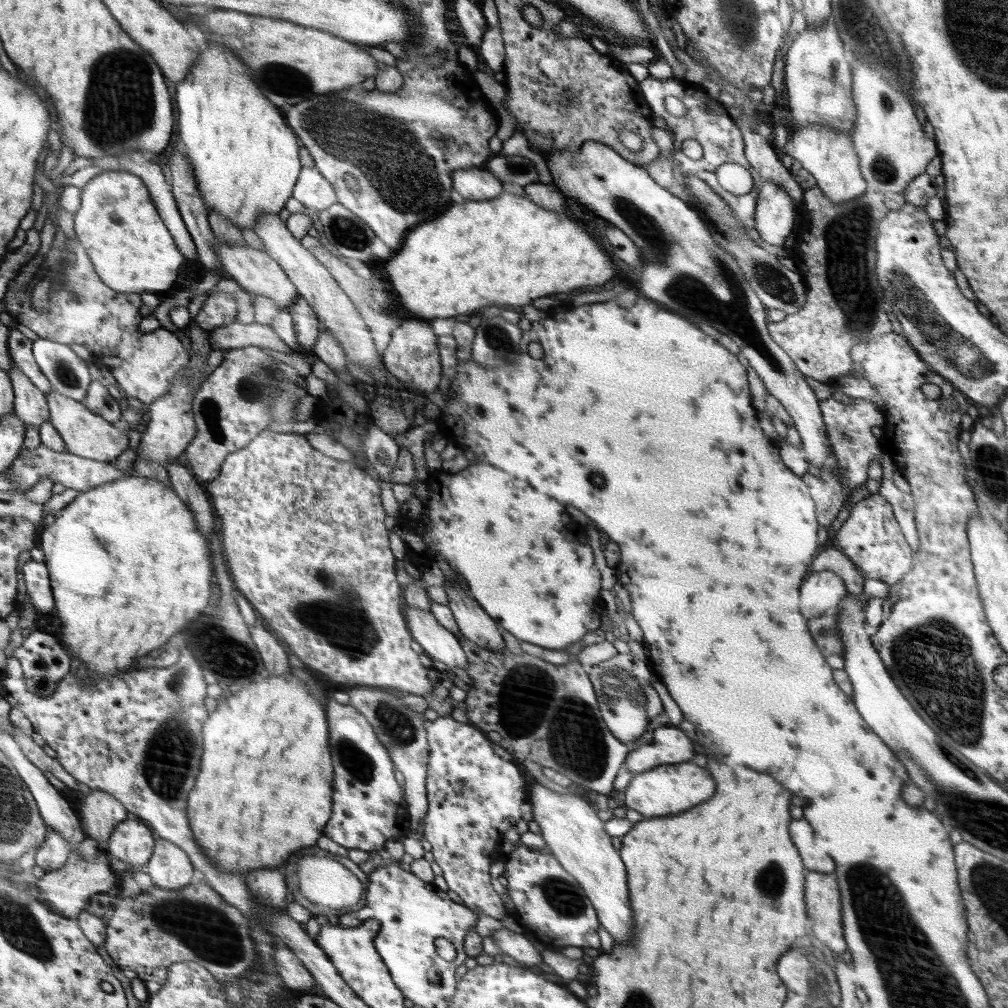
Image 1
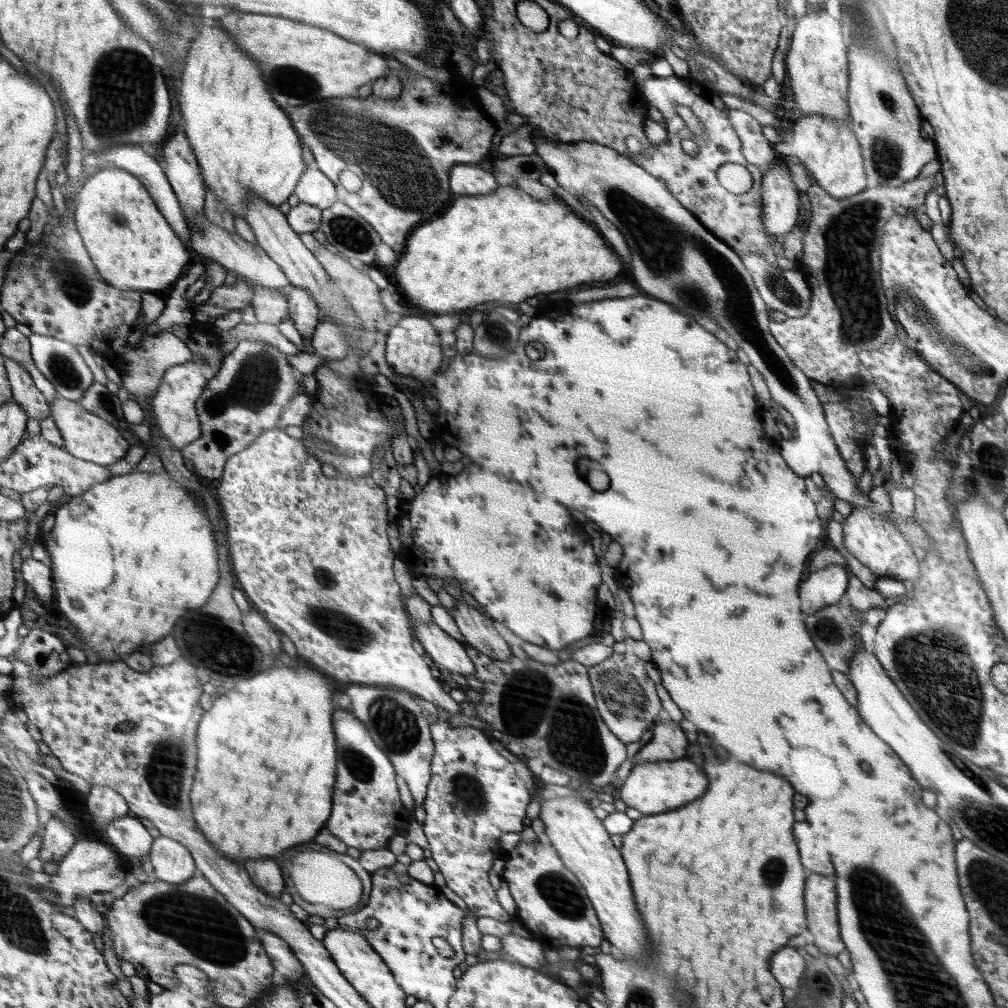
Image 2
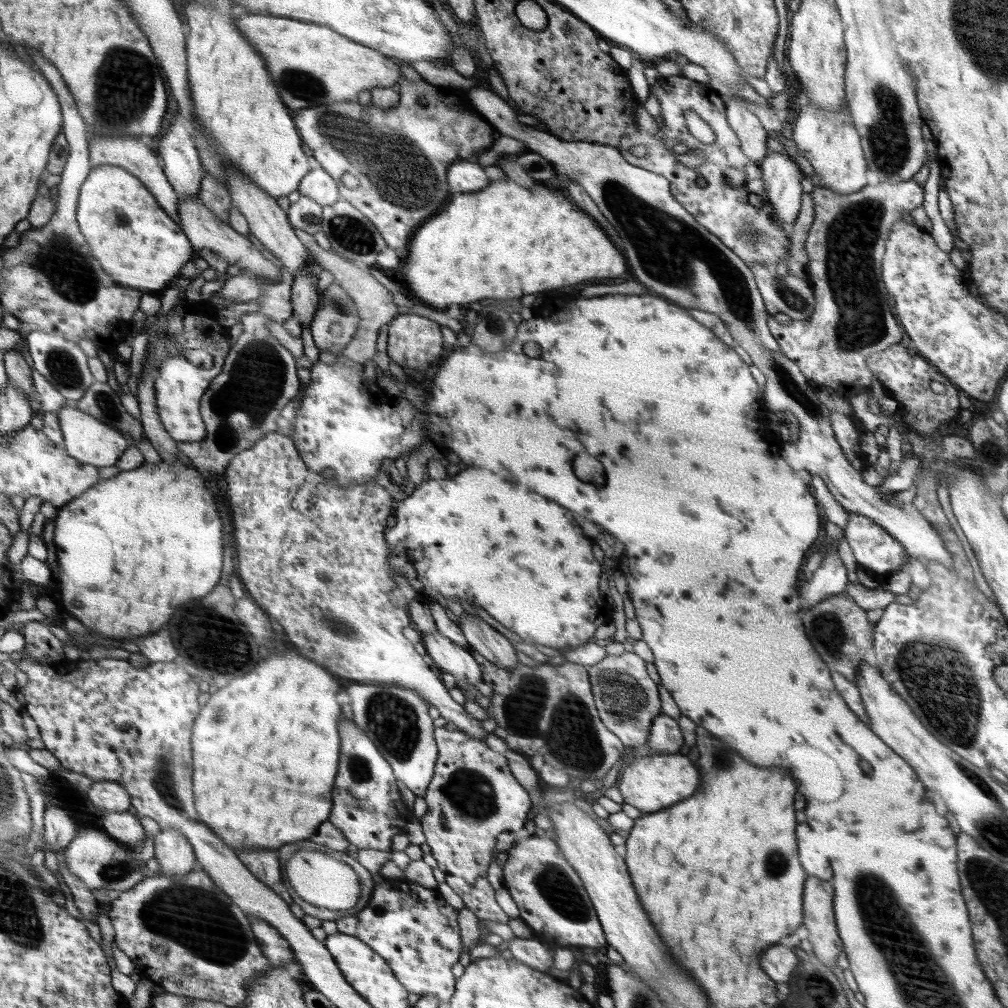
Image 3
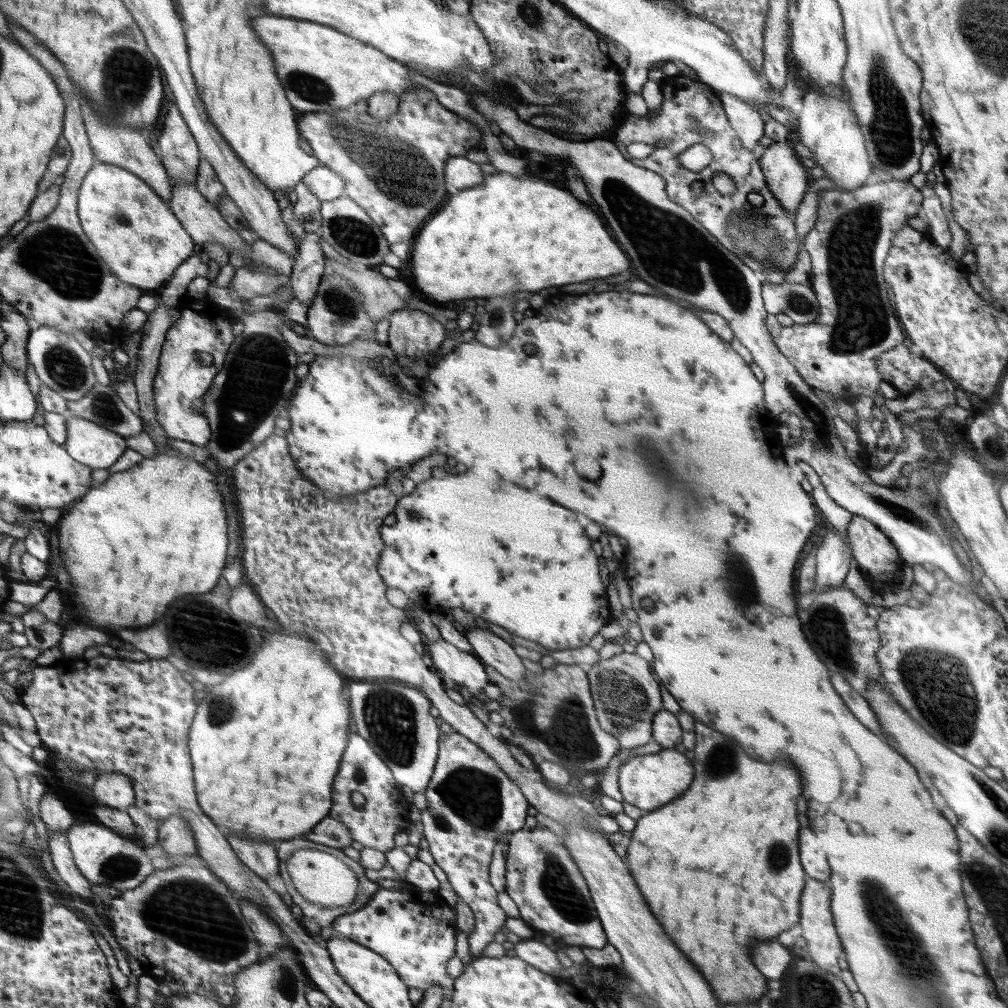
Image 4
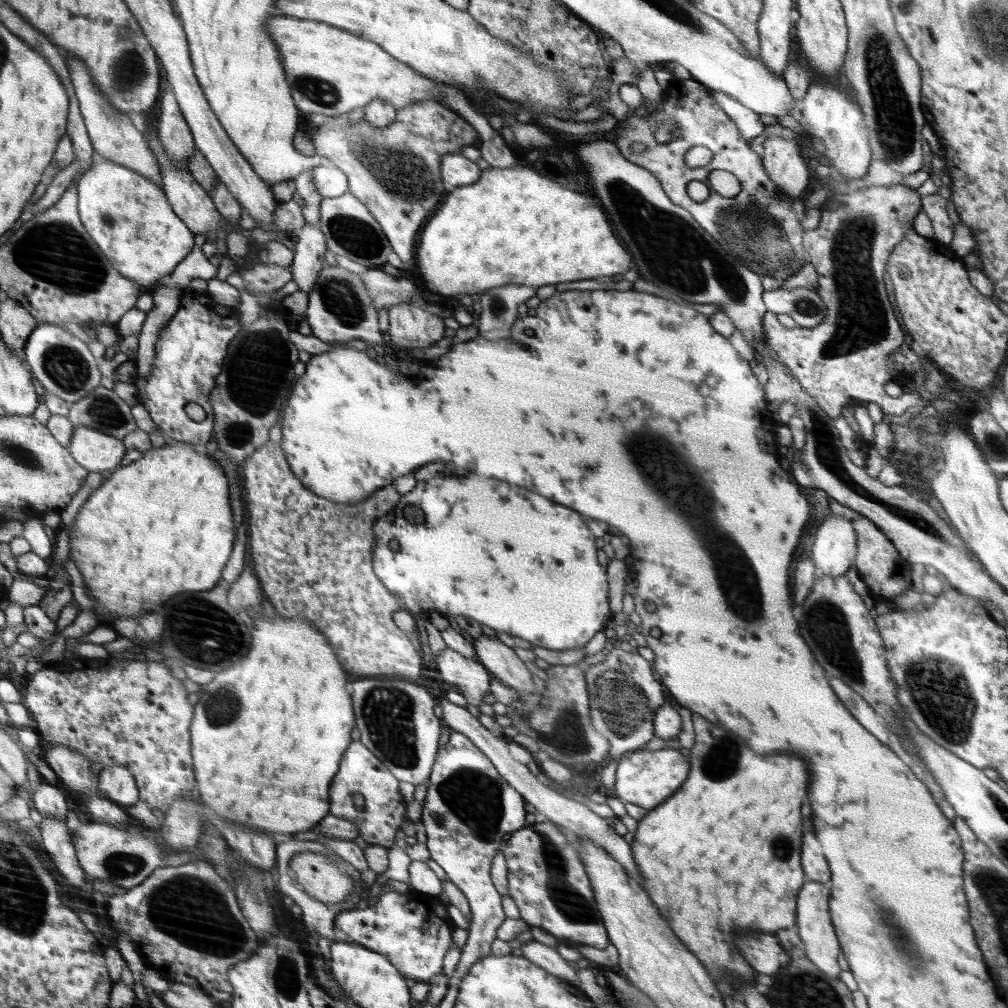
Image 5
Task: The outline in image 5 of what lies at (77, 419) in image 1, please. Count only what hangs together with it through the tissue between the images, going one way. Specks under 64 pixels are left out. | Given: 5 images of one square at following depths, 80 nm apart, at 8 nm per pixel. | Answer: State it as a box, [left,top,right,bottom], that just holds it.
[68,425,124,472]

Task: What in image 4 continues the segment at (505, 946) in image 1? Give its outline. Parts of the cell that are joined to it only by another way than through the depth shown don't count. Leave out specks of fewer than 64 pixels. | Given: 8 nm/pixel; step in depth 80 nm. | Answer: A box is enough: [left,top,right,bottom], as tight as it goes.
[514,938,564,972]

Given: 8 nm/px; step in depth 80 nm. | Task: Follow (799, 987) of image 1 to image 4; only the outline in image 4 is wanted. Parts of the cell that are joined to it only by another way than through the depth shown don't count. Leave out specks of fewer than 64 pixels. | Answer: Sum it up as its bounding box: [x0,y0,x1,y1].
[752,940,793,980]

